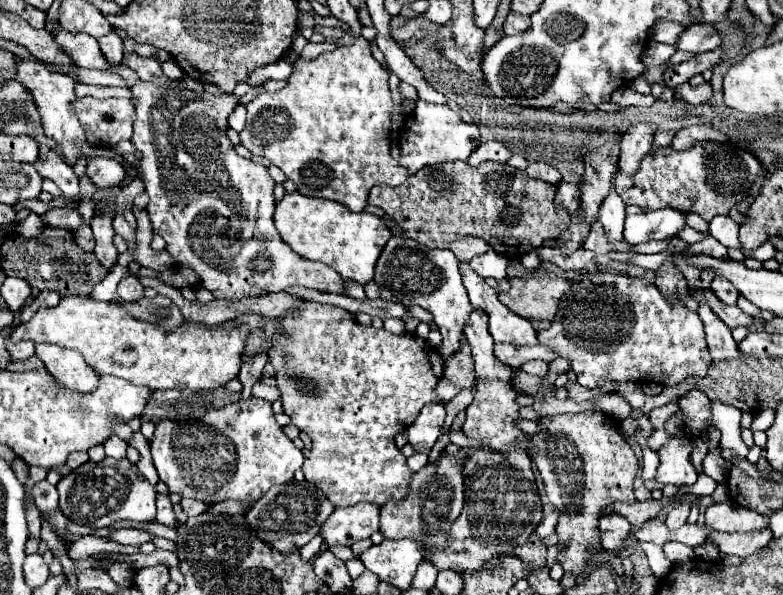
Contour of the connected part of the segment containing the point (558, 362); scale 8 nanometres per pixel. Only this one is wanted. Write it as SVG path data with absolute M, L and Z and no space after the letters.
M558 357L553 362L551 362L551 364L549 364L547 381L554 382L554 381L550 381L550 374L551 373L555 373L556 375L560 375L561 373L566 372L570 369L571 369L570 362L564 358Z

